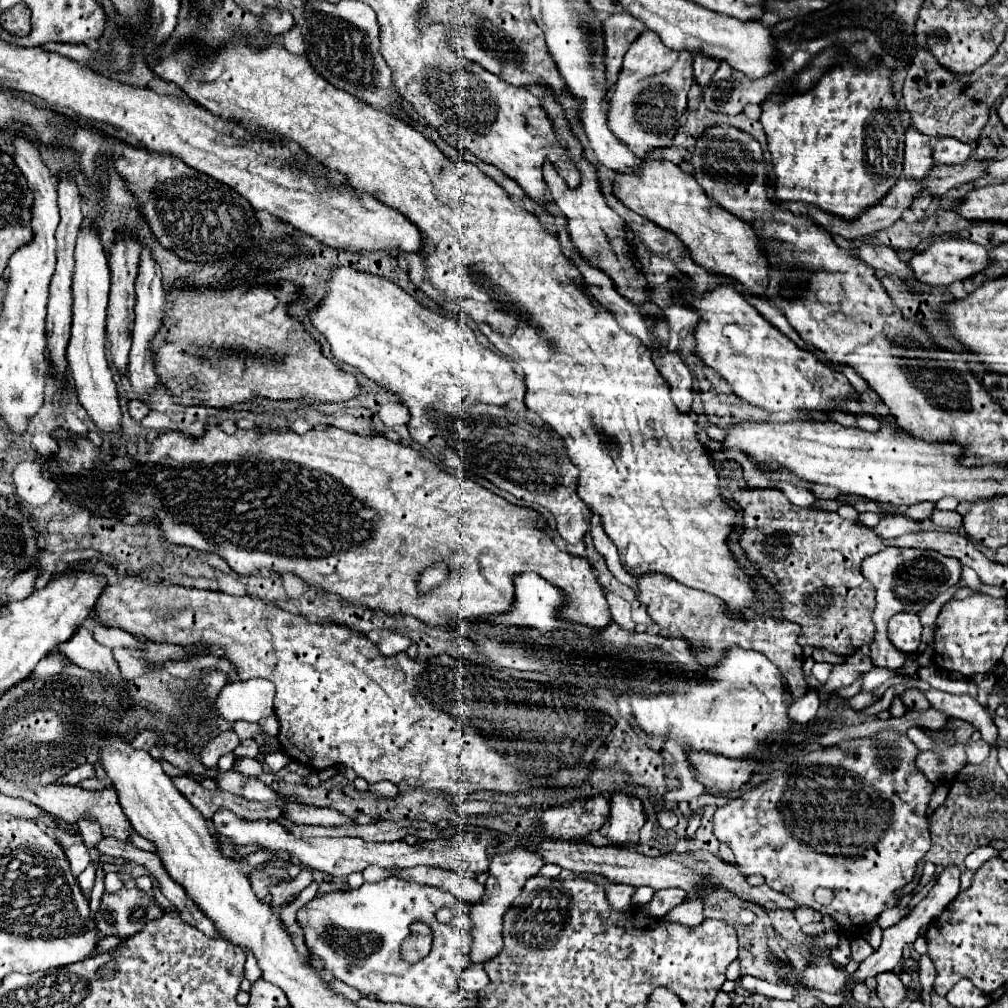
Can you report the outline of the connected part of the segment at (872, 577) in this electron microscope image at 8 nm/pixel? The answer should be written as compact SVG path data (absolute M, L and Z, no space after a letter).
M884 548L878 554L868 556L862 562L862 566L860 566L862 576L866 580L870 580L876 588L876 610L872 614L876 634L874 634L872 644L870 644L870 658L872 658L874 666L894 670L894 668L900 668L904 664L904 660L916 660L923 667L931 664L933 650L930 647L922 654L916 652L898 654L898 650L894 650L894 646L890 646L890 642L888 642L886 626L894 614L920 612L938 594L956 586L956 582L960 580L960 568L962 568L962 564L956 558L948 558L942 554L940 556L928 556L928 552L920 552L920 550L894 550L894 548Z

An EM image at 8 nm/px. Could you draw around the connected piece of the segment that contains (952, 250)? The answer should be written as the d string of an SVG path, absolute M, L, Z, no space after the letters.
M950 238L950 240L936 240L928 246L926 252L914 254L910 260L910 266L914 270L916 280L930 284L930 286L944 288L952 282L960 282L964 278L970 278L970 276L982 272L990 264L990 260L992 260L992 256L984 246L974 244L970 240L962 240L962 238Z

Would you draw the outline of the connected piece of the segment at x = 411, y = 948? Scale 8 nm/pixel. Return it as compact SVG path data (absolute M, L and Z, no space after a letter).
M424 922L410 924L410 936L406 942L402 942L402 960L406 962L418 962L422 960L432 946L432 930Z

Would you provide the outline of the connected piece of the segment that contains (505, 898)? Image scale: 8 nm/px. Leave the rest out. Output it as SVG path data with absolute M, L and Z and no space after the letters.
M518 846L512 852L500 852L492 856L488 880L486 880L486 892L484 896L470 908L470 932L472 932L472 944L470 944L470 964L484 964L492 958L496 958L502 952L502 916L510 908L512 900L522 892L524 882L538 874L540 868L546 862L540 854L532 852L528 846Z

